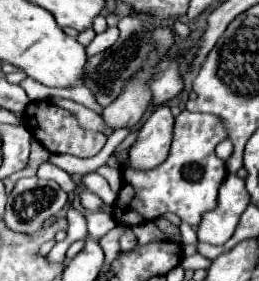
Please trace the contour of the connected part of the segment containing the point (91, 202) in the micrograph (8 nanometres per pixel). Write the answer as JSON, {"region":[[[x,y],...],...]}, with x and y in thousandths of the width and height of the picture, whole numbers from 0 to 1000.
{"region":[[[313,680],[313,687],[305,687],[305,722],[313,722],[320,744],[344,744],[344,751],[382,744],[382,737],[398,730],[390,708],[382,708],[367,687],[351,687],[351,680]]]}

